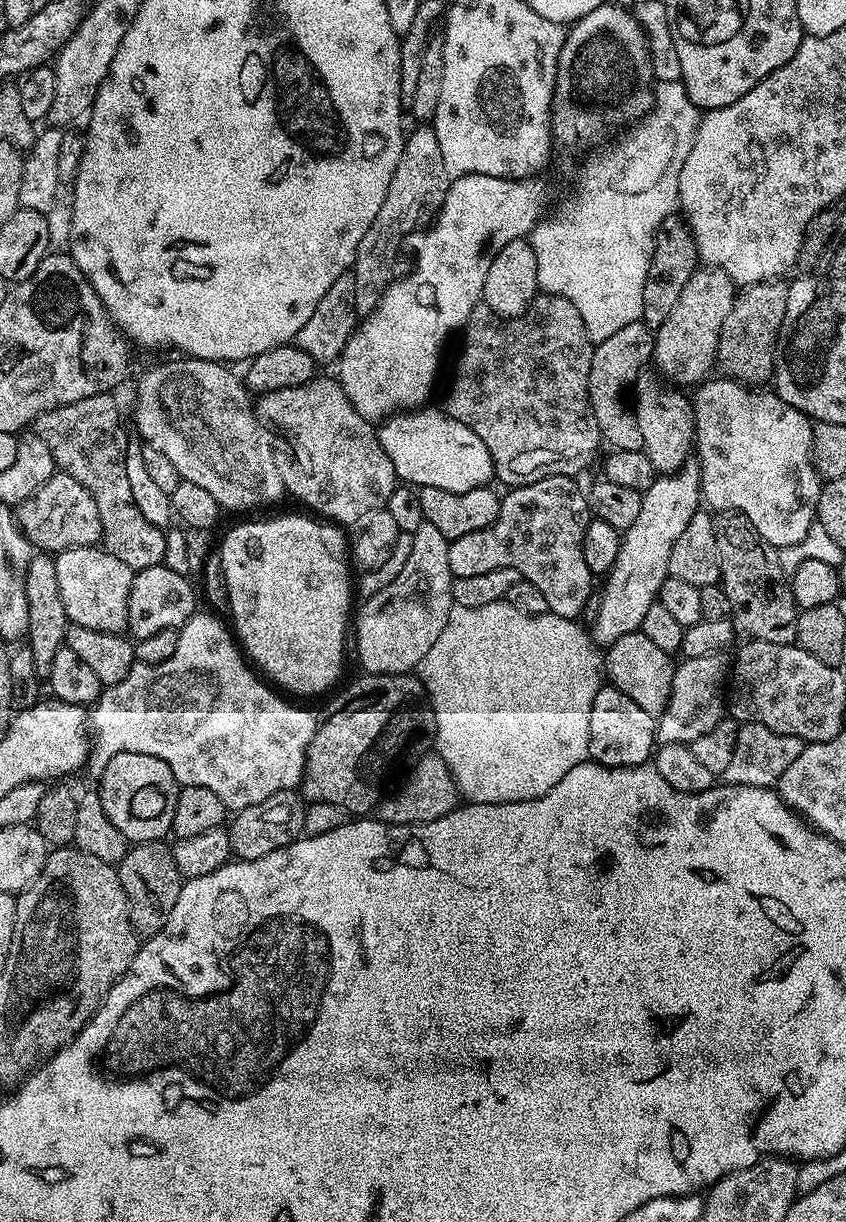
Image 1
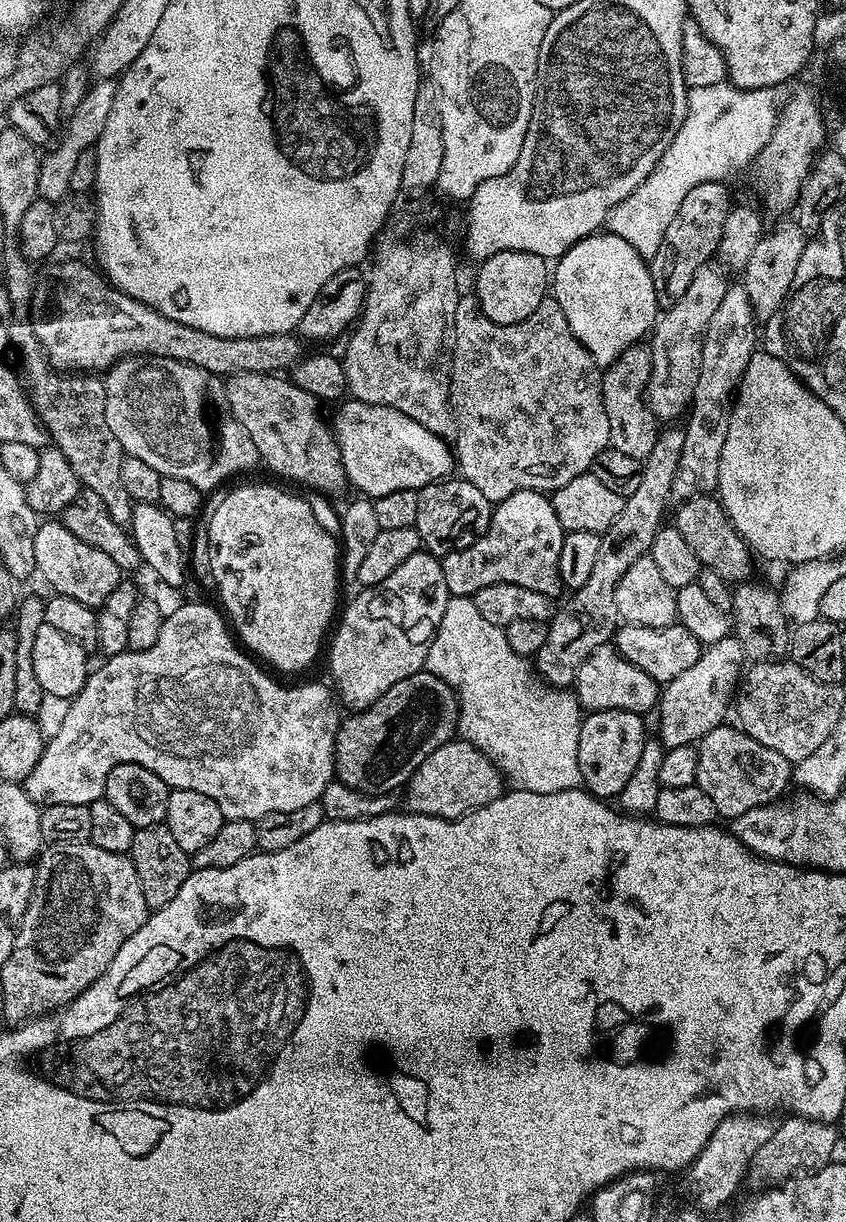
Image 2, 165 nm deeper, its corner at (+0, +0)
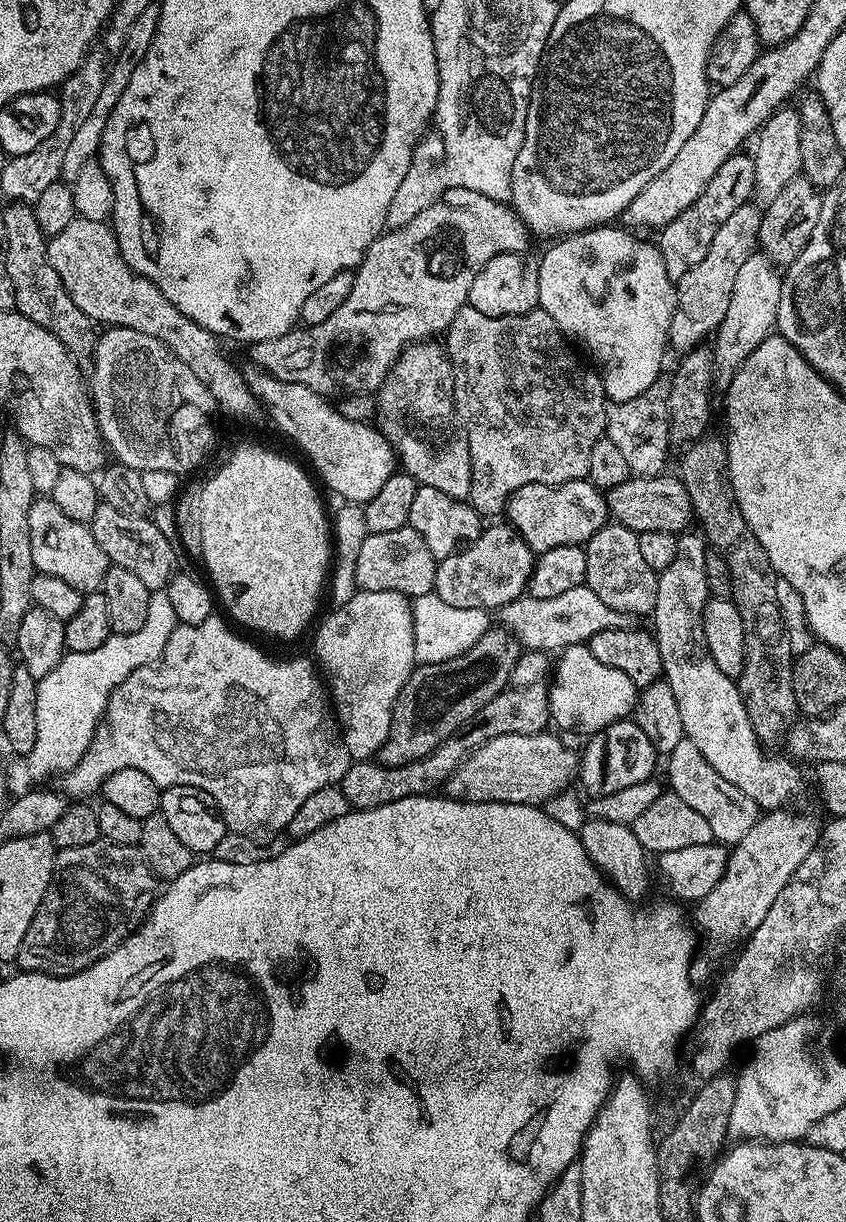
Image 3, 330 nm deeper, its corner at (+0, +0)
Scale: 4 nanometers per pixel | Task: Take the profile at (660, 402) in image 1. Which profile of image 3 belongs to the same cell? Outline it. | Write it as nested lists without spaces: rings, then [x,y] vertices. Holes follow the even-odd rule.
[[[752,202],[738,206],[738,210],[734,210],[734,214],[730,214],[730,218],[726,218],[726,223],[718,229],[718,234],[714,234],[714,242],[710,242],[710,250],[706,250],[706,258],[702,258],[702,262],[698,262],[698,266],[694,266],[690,274],[675,281],[676,313],[670,322],[668,343],[673,349],[677,348],[677,353],[683,354],[692,348],[701,347],[707,341],[704,339],[707,336],[709,339],[715,333],[722,318],[726,318],[726,310],[730,306],[730,294],[734,290],[734,278],[738,275],[739,268],[745,264],[746,258],[755,256],[758,252],[762,212],[759,207],[756,209],[755,206],[757,207]]]

